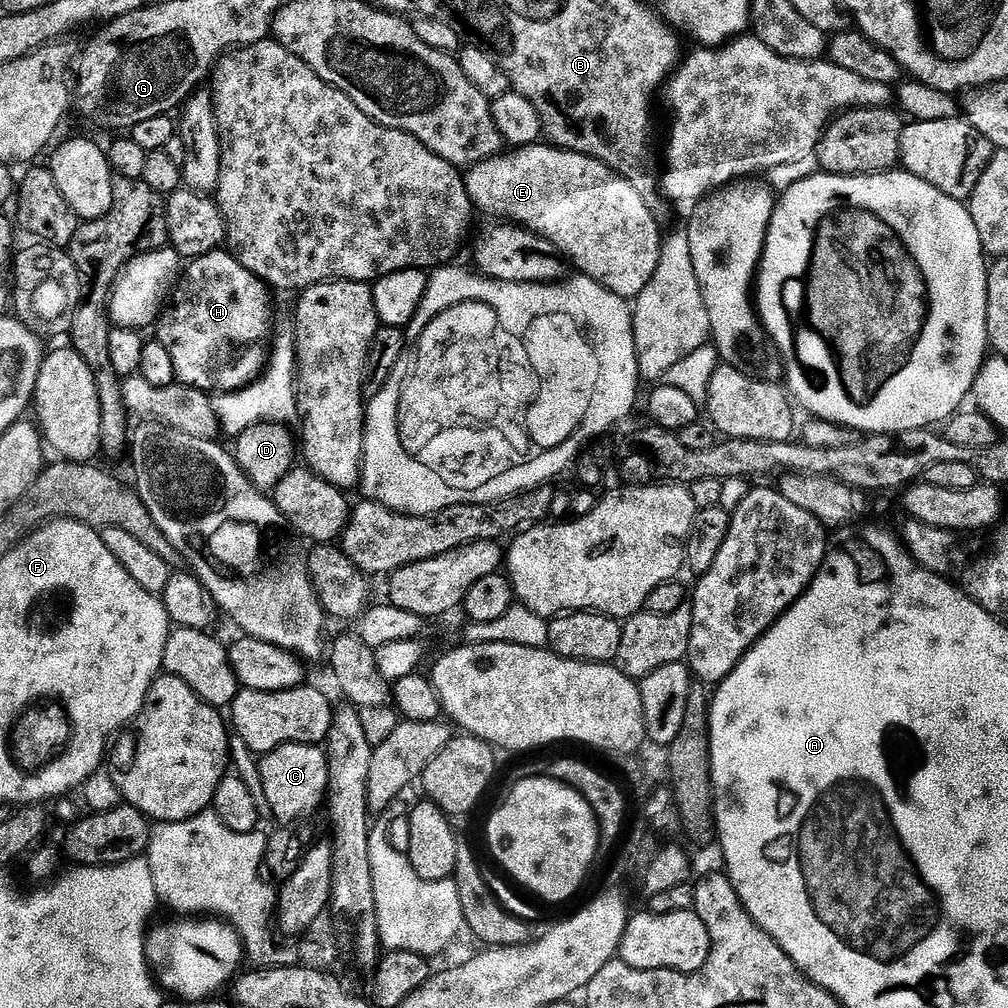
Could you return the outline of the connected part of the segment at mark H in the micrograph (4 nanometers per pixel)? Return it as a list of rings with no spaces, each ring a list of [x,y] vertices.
[[[217,250],[212,252],[212,260],[206,259],[205,256],[198,257],[197,260],[191,261],[183,269],[182,275],[170,297],[170,303],[160,313],[160,319],[154,328],[155,339],[162,342],[162,346],[166,346],[166,351],[170,353],[170,358],[174,358],[174,370],[176,371],[176,379],[179,383],[189,384],[191,388],[203,388],[209,394],[223,394],[225,392],[233,392],[241,388],[247,387],[259,375],[259,367],[256,368],[252,364],[240,364],[240,359],[251,350],[252,344],[259,342],[264,334],[266,324],[268,322],[268,292],[269,289],[255,276],[250,270],[246,270],[246,266],[242,266],[234,259],[232,253],[227,250]]]

